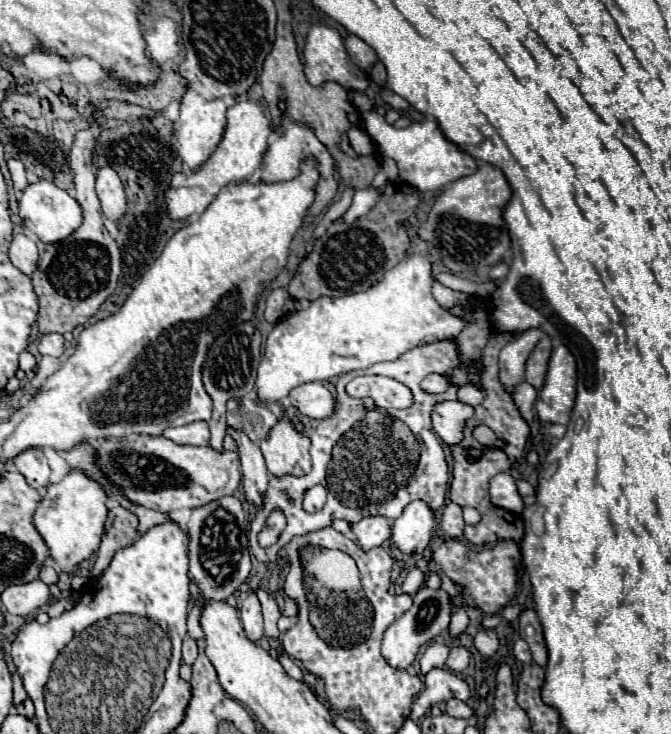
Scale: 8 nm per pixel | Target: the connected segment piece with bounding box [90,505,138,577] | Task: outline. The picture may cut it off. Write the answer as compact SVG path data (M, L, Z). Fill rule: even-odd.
M108 505L108 517L106 517L106 525L104 525L102 545L100 545L98 553L96 553L94 569L90 571L92 577L102 575L102 571L112 561L112 557L114 557L114 553L118 549L134 543L134 539L138 537L136 525L138 525L138 519L132 513L128 513L122 507Z

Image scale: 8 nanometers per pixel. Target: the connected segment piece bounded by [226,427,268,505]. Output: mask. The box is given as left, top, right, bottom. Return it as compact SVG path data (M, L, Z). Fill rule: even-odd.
M226 429L230 437L238 443L238 455L242 463L242 485L246 491L246 499L260 505L260 497L268 489L268 469L264 463L264 457L260 453L260 447L246 437L240 429Z

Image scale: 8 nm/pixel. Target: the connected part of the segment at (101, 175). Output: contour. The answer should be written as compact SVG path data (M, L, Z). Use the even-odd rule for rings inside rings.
M112 167L98 169L96 193L100 197L104 215L112 221L118 221L120 215L126 211L126 201L124 201L124 185Z

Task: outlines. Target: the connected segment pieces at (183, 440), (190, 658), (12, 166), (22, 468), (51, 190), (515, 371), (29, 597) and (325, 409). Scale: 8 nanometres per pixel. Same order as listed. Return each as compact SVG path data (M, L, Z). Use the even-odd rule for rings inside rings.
M204 421L188 423L182 427L168 427L168 429L164 429L162 435L172 439L178 445L208 445L210 443L208 423L204 423Z
M184 637L184 645L182 645L182 659L186 661L186 663L194 663L196 661L196 657L198 657L198 647L196 647L196 641L192 639L192 637Z
M8 159L8 169L10 169L12 181L14 181L14 191L20 193L28 185L26 173L24 173L24 165L18 159Z
M26 449L20 455L16 455L12 459L12 463L26 477L28 485L32 485L38 491L46 489L48 477L50 477L50 467L48 467L48 461L46 461L42 449Z
M40 179L36 183L30 183L20 197L20 217L26 225L26 229L34 231L40 241L44 243L54 243L60 239L66 239L78 225L82 223L82 207L74 197L70 197L62 187L54 185L52 181Z
M528 329L520 333L512 343L504 345L500 351L500 381L504 389L512 395L520 383L524 383L524 365L538 343L542 331L540 329Z
M34 579L30 583L10 585L2 591L4 609L12 615L22 615L22 617L48 603L48 599L50 599L50 589L40 579Z
M304 383L290 391L288 403L310 419L328 419L336 413L336 397L322 383Z

